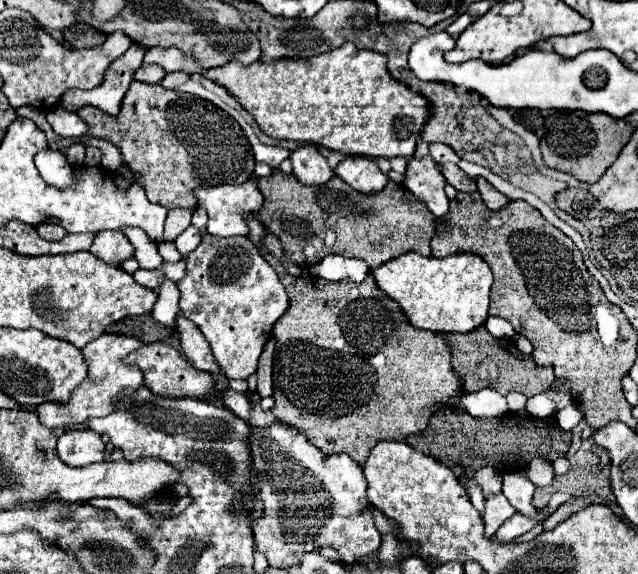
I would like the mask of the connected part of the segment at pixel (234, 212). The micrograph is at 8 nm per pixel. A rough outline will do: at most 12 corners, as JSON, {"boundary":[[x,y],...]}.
{"boundary":[[256,178],[244,184],[196,188],[208,214],[207,230],[246,236],[244,213],[264,202]]}

